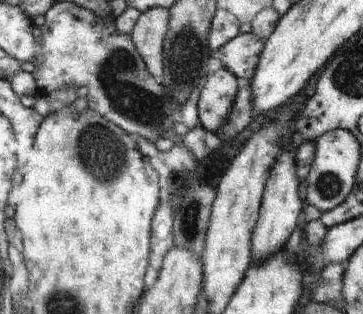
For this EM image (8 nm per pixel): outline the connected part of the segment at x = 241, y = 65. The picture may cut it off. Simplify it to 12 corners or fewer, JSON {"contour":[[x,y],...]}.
{"contour":[[240,33],[214,56],[238,79],[252,80],[264,40]]}

